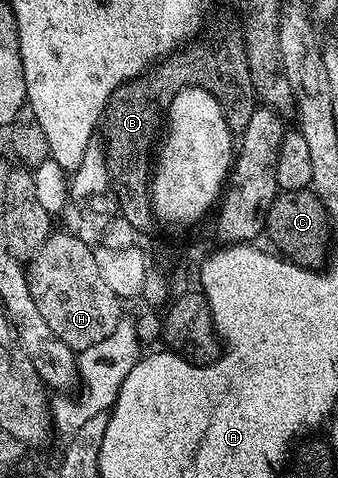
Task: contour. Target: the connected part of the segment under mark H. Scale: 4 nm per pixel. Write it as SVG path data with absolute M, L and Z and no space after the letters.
M56 231L48 236L46 243L42 243L42 247L32 256L32 260L27 262L26 272L30 295L34 295L34 304L38 306L38 312L42 314L42 319L46 319L50 331L54 331L54 335L58 335L58 339L62 339L66 347L74 351L91 347L94 343L106 339L114 331L114 327L118 326L122 316L121 298L117 297L114 291L110 291L109 285L102 280L93 246L83 242L75 232Z

